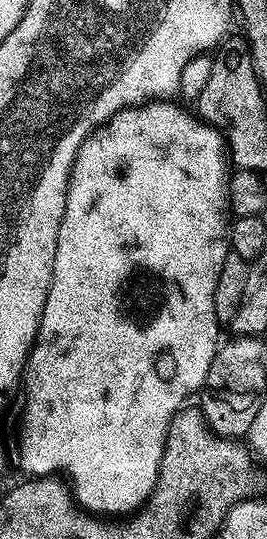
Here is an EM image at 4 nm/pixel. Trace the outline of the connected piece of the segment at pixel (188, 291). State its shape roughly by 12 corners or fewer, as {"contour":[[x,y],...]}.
{"contour":[[78,147],[18,459],[133,513],[220,346],[228,148]]}

